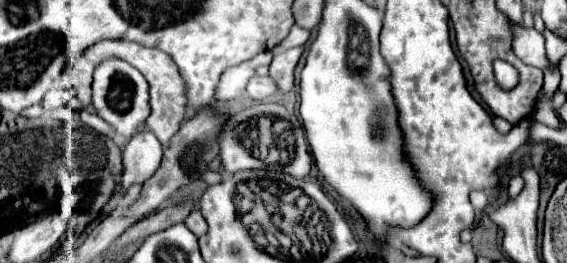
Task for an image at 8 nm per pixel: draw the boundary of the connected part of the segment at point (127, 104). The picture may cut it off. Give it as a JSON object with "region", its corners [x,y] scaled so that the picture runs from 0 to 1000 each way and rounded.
{"region":[[[189,221],[164,274],[164,411],[224,532],[256,487],[256,449],[266,426],[259,342],[263,327],[259,304],[252,304],[252,281],[213,221]]]}

